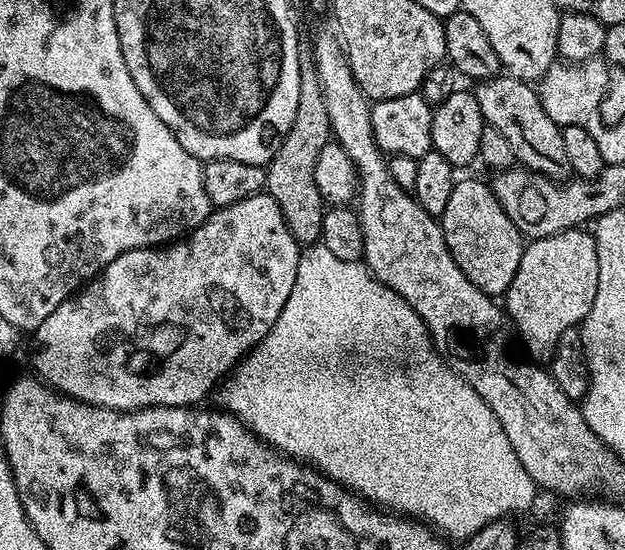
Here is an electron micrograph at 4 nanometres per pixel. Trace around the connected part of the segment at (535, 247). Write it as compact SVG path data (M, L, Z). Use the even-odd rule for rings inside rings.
M590 230L562 231L532 239L524 246L521 265L505 296L505 314L517 332L518 342L519 339L523 342L532 360L550 360L561 333L582 324L589 309L593 309L598 276L599 258L595 252L595 236Z

